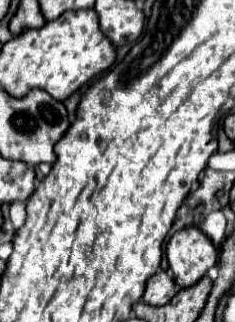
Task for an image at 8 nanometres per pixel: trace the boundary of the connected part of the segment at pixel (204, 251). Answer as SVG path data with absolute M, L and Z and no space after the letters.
M195 226L175 232L167 242L165 252L169 268L173 270L173 280L181 288L199 282L217 262L217 250L213 242Z

